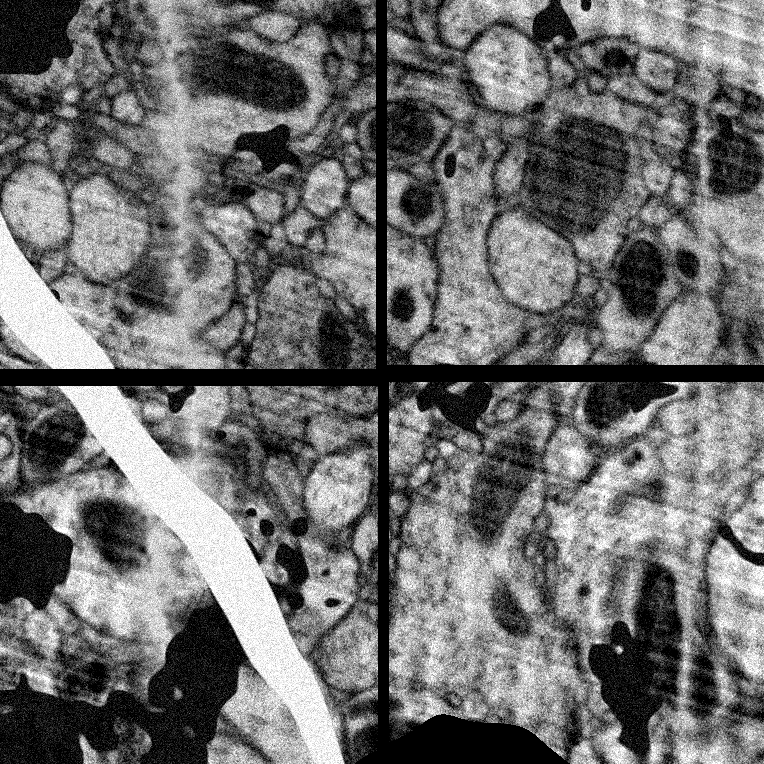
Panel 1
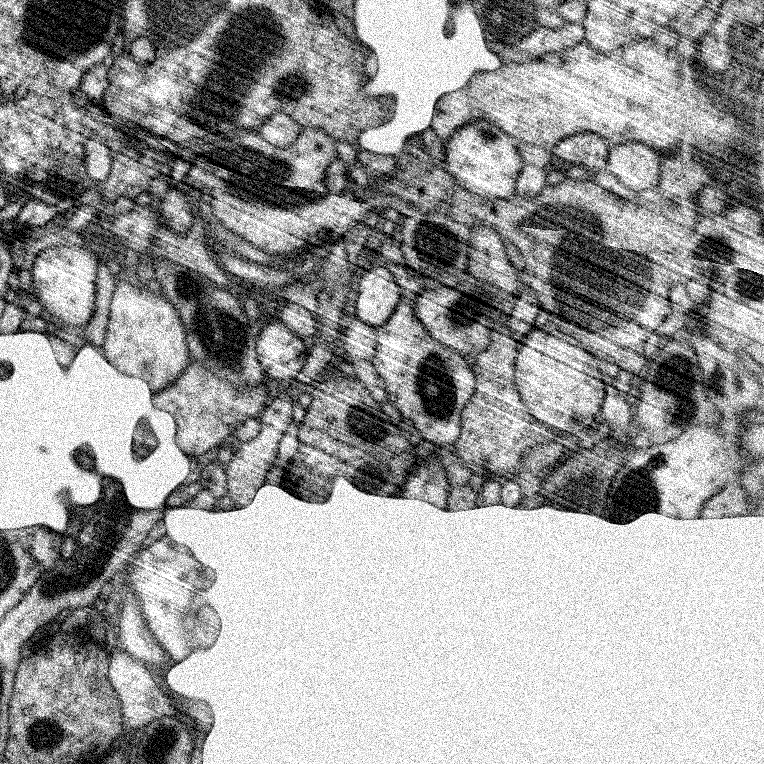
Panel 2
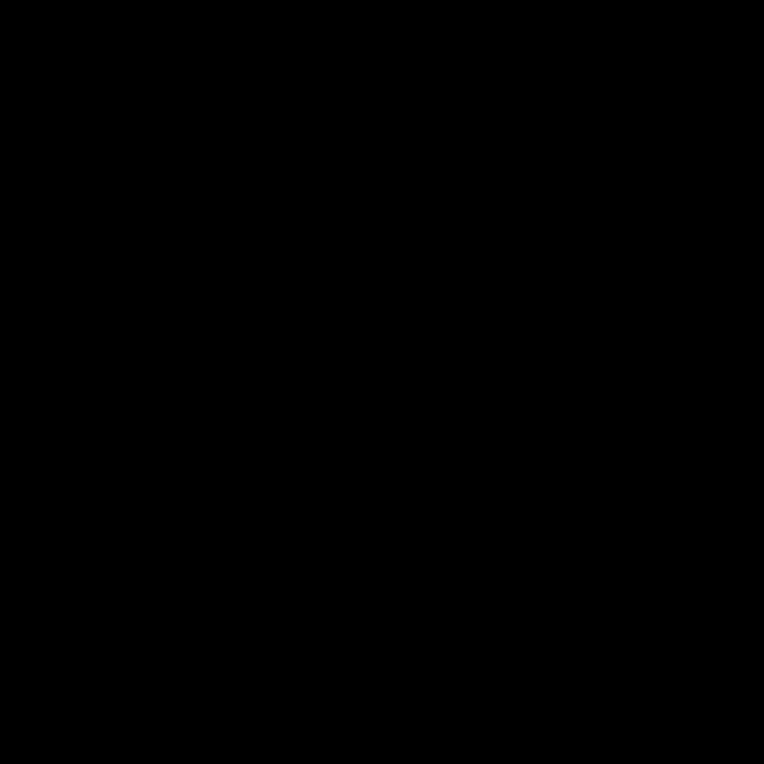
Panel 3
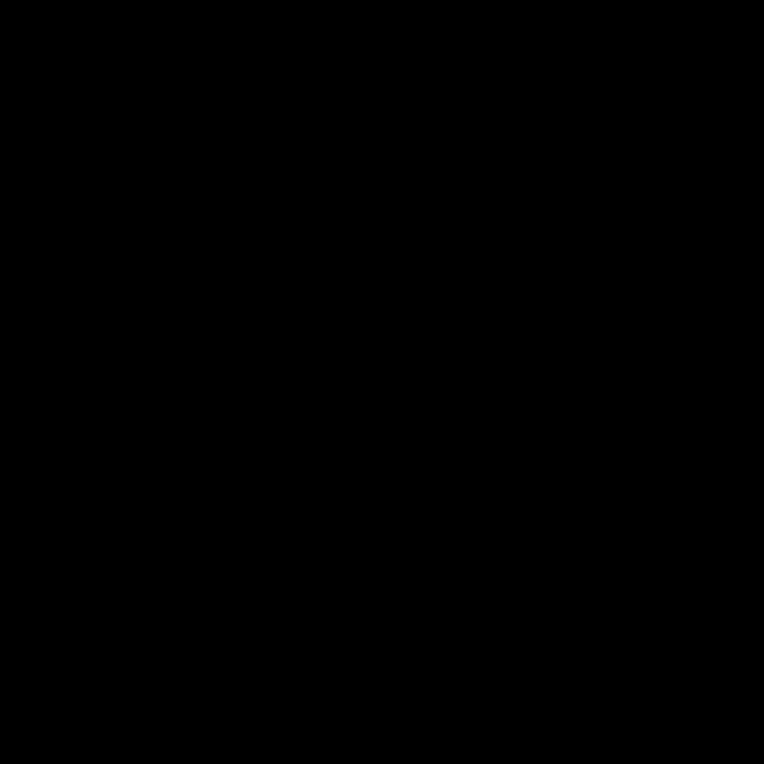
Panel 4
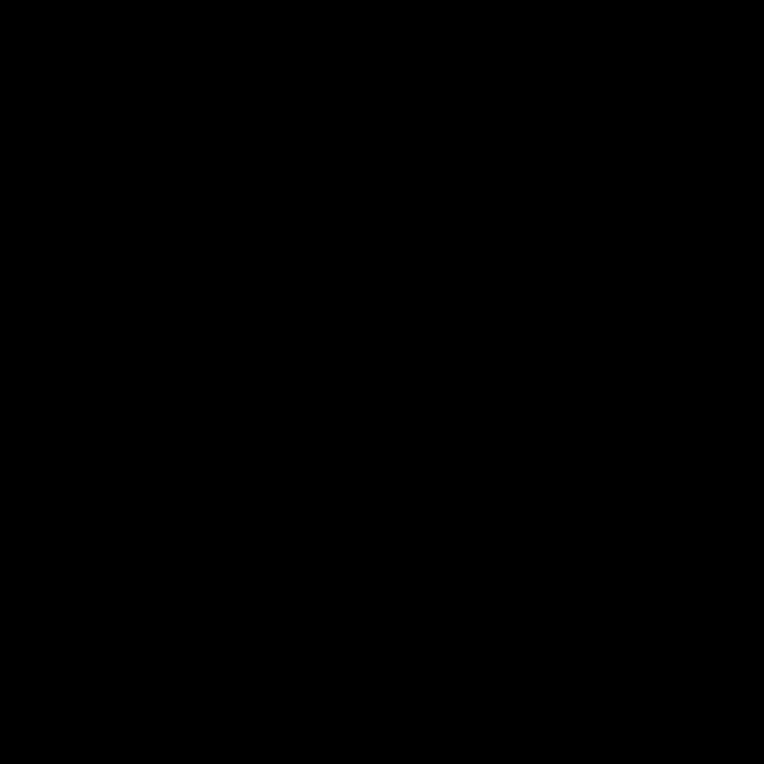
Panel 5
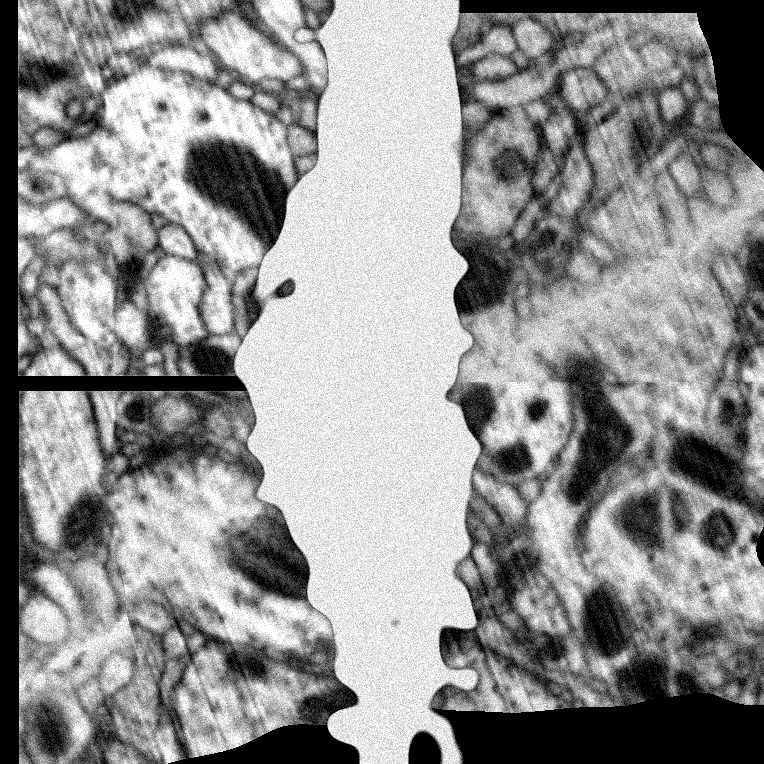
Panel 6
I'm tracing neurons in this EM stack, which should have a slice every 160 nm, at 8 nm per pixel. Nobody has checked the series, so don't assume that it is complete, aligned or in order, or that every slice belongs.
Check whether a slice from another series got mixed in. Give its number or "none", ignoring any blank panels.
none

